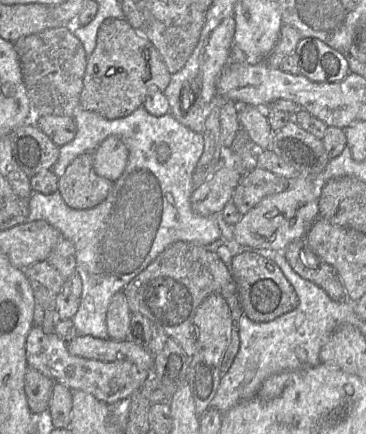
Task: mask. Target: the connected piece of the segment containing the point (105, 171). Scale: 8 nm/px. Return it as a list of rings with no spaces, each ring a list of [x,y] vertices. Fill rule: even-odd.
[[[116,136],[107,137],[93,152],[93,168],[98,176],[115,182],[124,172],[129,157],[125,144]]]

